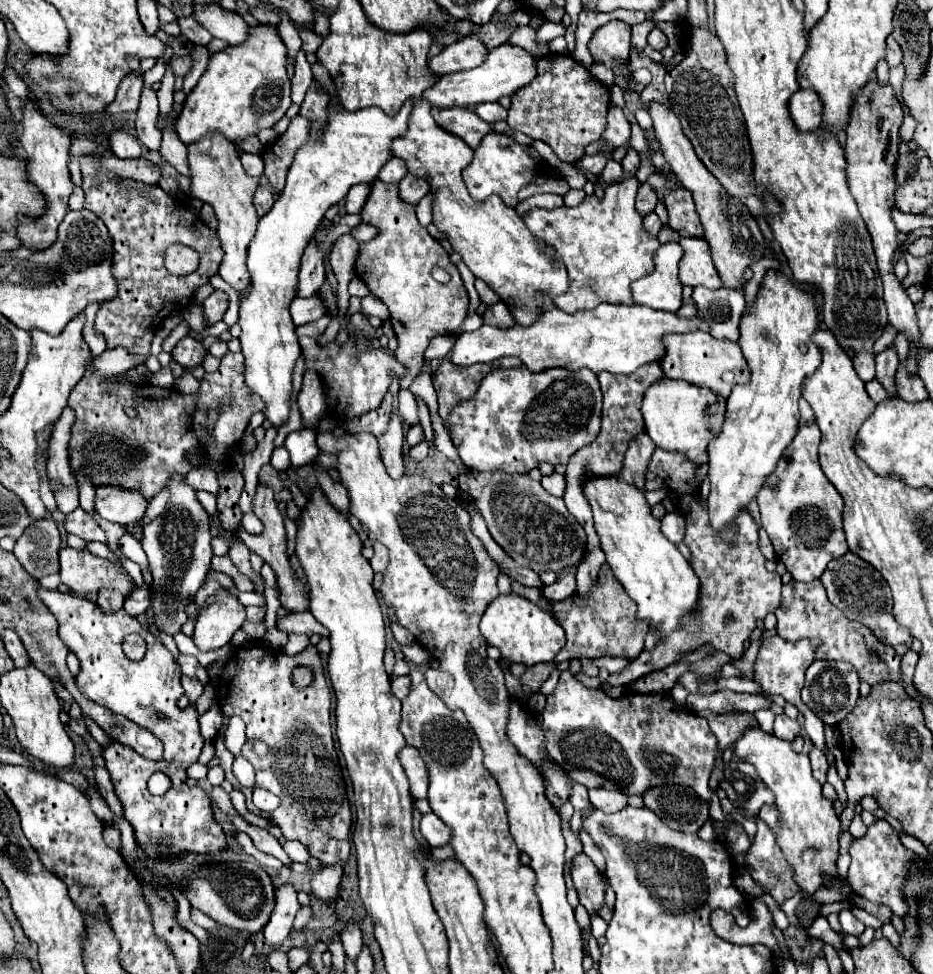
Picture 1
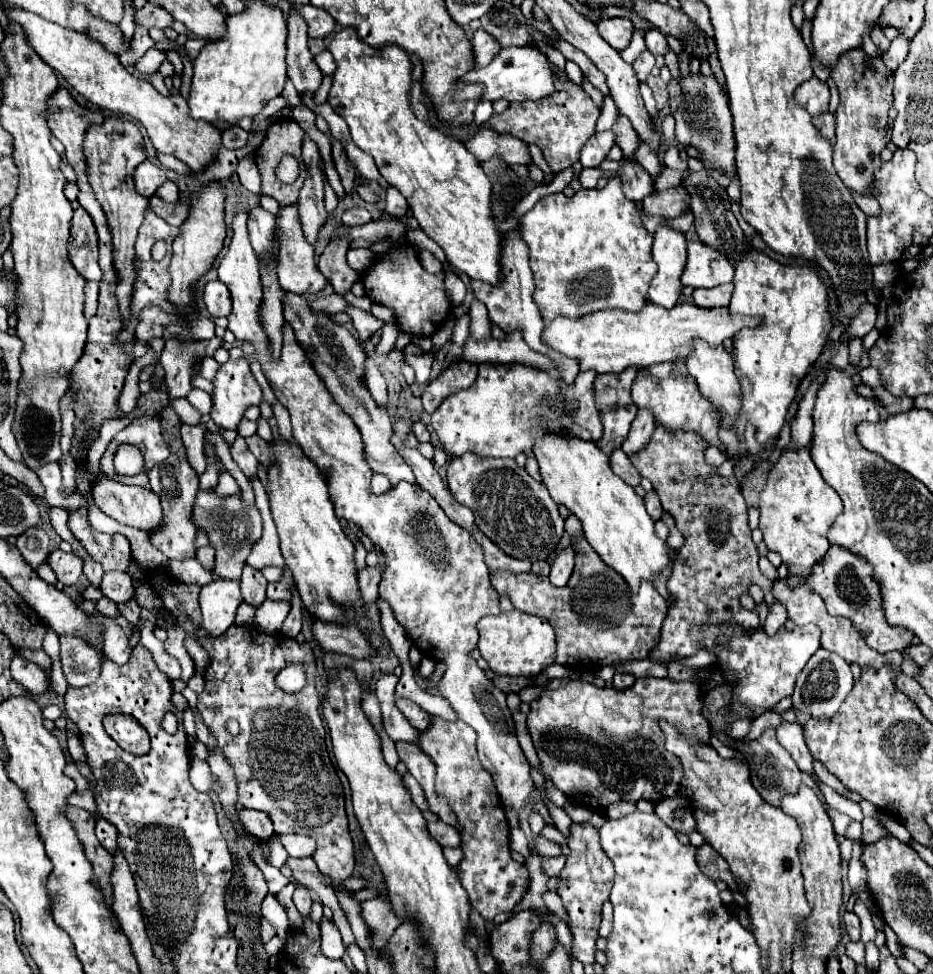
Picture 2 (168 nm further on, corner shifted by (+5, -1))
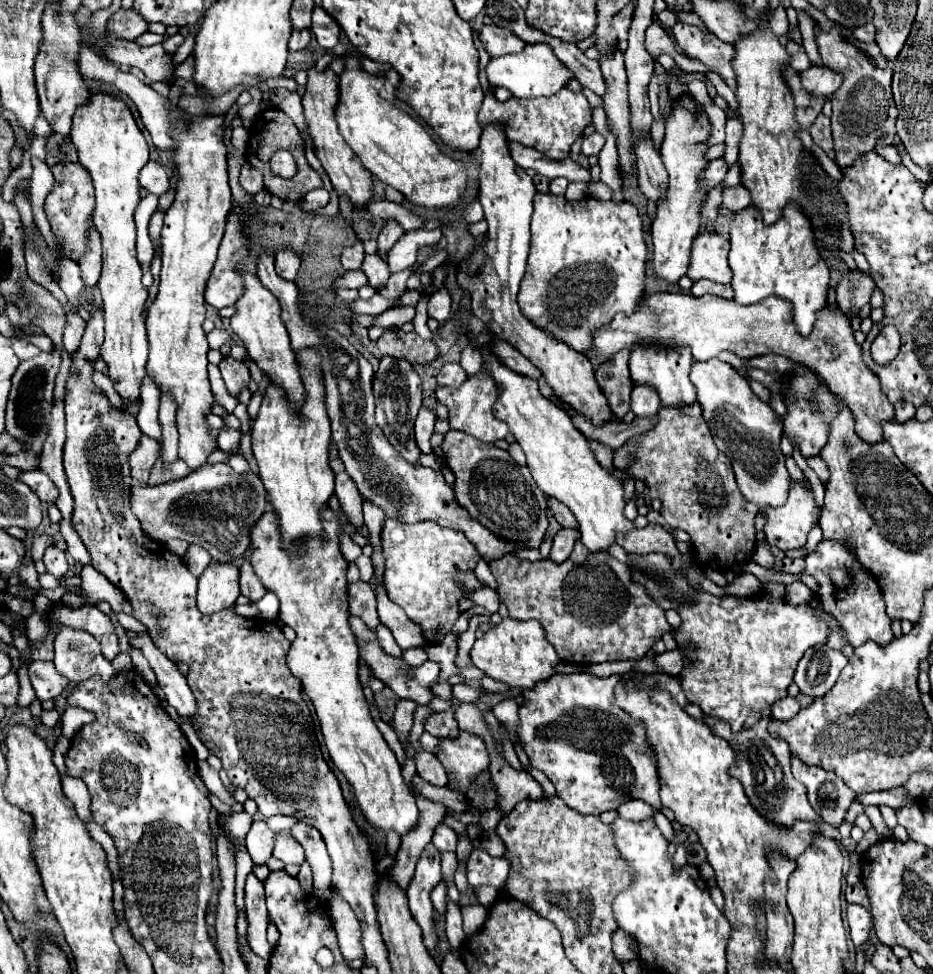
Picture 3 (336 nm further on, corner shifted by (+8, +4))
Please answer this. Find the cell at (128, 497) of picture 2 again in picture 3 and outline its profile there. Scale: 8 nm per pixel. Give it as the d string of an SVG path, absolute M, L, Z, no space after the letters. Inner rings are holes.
M228 463L202 465L188 477L164 485L136 485L130 491L132 513L154 541L184 539L204 547L216 563L234 563L250 545L252 527L266 513L266 491L256 473L238 475Z

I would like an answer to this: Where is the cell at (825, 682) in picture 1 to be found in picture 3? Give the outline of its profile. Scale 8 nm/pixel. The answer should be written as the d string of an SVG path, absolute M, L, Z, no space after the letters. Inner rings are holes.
M814 645L800 659L794 683L800 687L802 695L812 699L824 697L836 685L846 663L848 661L840 651L826 645Z

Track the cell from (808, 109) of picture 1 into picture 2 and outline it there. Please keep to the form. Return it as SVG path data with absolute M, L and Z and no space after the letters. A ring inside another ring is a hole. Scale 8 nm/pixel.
M813 76L797 88L795 98L811 116L823 114L829 108L829 86Z

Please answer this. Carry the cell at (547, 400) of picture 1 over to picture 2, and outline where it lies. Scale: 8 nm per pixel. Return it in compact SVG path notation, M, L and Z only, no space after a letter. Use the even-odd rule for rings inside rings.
M481 362L473 386L455 392L431 416L443 448L451 456L475 452L477 456L515 458L519 452L533 448L535 440L549 432L569 432L581 440L601 440L603 426L593 402L593 380L597 372L581 372L569 386L559 376L535 370L525 364Z

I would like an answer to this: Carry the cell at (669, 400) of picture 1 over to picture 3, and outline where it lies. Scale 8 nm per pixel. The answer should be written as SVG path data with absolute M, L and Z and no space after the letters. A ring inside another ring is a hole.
M686 347L680 349L632 349L630 355L630 377L634 385L650 385L656 389L664 407L686 407L696 401L696 389L690 383L692 355Z

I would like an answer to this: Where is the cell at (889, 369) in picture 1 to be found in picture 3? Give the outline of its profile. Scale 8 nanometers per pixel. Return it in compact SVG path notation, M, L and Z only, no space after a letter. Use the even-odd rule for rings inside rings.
M896 403L896 405L894 405L894 411L896 411L896 417L894 417L894 419L900 421L900 423L912 419L914 413L916 413L916 409L912 407L912 403Z

